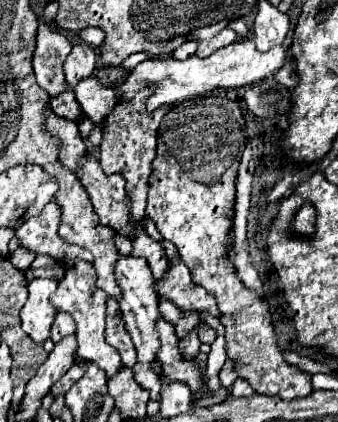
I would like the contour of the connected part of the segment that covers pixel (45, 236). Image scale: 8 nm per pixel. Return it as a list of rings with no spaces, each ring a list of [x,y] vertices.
[[[52,200],[44,206],[44,210],[26,220],[18,230],[16,238],[20,240],[20,246],[36,252],[36,254],[48,254],[60,264],[68,266],[72,260],[88,260],[94,262],[92,253],[80,246],[74,246],[58,236],[58,222],[60,222],[60,208]]]

